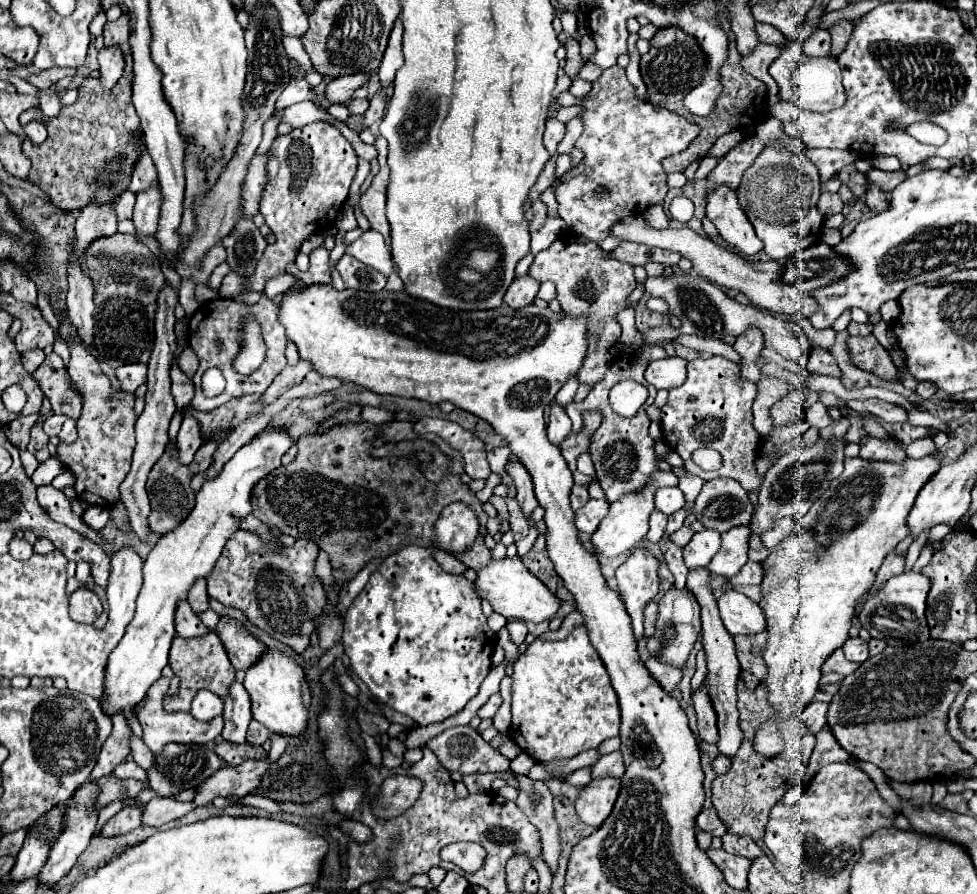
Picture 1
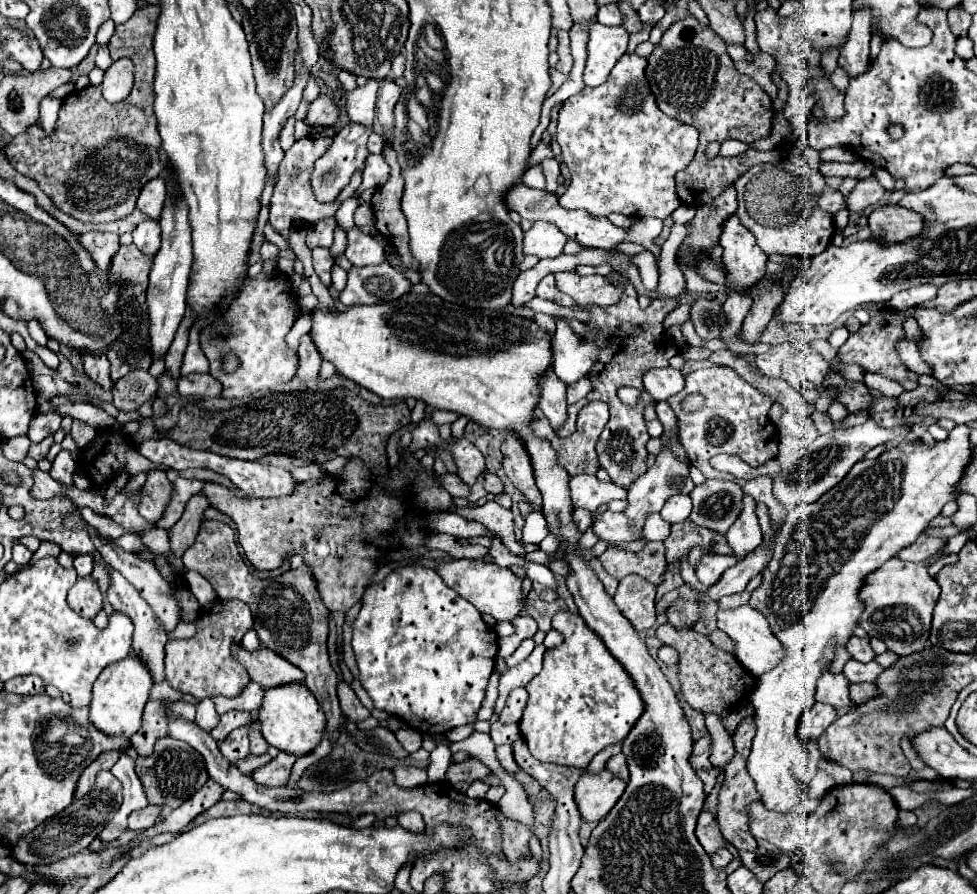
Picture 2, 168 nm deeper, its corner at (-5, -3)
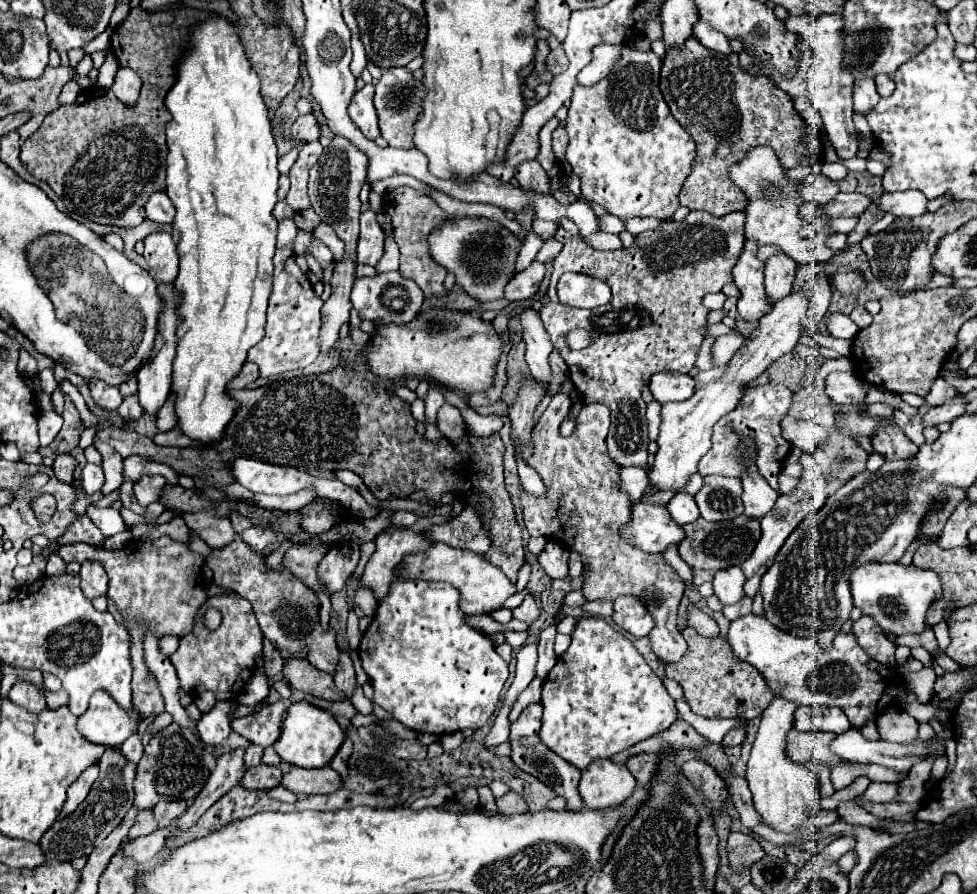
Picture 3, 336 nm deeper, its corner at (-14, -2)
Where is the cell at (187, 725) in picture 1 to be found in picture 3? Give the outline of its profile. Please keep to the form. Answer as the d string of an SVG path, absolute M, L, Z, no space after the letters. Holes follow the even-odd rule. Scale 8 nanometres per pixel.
M278 701L270 707L260 709L256 715L248 715L232 721L232 729L256 745L268 747L278 741L286 711L288 711L288 705L284 701Z

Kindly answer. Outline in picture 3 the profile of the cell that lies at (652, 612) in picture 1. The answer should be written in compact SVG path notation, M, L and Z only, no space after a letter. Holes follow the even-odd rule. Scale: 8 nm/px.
M686 627L682 631L688 651L686 655L670 663L666 667L666 677L678 681L684 689L684 697L690 705L690 709L698 715L710 717L710 719L754 719L762 715L762 711L772 703L774 695L770 689L766 689L766 683L762 681L762 675L746 665L746 661L738 659L726 641L726 637L702 637L696 629Z

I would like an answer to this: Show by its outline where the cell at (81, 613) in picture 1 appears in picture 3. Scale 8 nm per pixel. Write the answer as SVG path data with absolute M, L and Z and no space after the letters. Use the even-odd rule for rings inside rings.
M82 561L82 569L80 569L80 587L86 593L86 597L94 599L100 595L106 595L106 585L108 585L108 577L104 567L98 561Z

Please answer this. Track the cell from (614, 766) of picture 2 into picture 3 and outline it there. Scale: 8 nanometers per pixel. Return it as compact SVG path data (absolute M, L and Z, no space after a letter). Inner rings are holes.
M648 753L636 755L636 757L632 757L632 759L626 761L626 767L630 769L630 773L638 781L638 785L650 783L654 779L656 771L658 771L658 765L660 765L660 757L648 755Z

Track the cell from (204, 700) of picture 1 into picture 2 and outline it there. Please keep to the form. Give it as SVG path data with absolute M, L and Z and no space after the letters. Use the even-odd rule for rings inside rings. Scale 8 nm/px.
M205 698L197 704L197 718L195 718L197 726L201 726L203 730L213 730L219 722L219 714L215 710L215 702L211 698Z

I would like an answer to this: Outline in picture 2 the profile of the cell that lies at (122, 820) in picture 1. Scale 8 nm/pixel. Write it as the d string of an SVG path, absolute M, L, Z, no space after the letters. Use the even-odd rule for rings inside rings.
M147 806L143 810L137 810L129 816L129 830L135 830L135 832L143 832L147 828L151 828L155 824L155 820L159 818L161 814L161 806Z

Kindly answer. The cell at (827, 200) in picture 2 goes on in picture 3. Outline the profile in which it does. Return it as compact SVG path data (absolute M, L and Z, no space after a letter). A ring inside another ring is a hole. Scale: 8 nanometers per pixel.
M820 173L808 175L798 187L798 195L810 203L828 203L828 201L832 201L832 197L836 197L838 191L840 191L838 185L826 177L822 177Z

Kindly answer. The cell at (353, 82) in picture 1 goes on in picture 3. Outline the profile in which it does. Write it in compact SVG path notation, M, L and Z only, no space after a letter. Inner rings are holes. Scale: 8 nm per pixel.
M312 113L298 117L298 119L292 123L292 127L290 127L290 137L292 137L296 143L314 141L314 139L318 139L318 135L320 135L320 127L318 127L316 117L314 117Z

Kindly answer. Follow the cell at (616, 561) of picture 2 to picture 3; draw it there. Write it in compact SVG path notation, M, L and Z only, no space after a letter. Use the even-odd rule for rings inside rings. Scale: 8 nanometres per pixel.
M564 391L558 393L556 397L552 397L548 409L542 413L542 417L538 419L538 423L532 429L534 453L528 459L528 465L532 469L536 469L536 473L542 477L546 493L544 493L544 497L536 497L526 491L520 493L524 525L530 533L530 537L538 537L538 535L548 537L548 539L560 543L562 547L566 547L568 551L576 551L580 555L584 567L588 569L588 575L586 575L586 581L582 587L586 601L614 601L620 595L634 595L636 599L640 599L654 619L654 627L650 631L652 651L662 661L674 663L686 653L686 641L680 635L678 625L676 625L676 611L678 611L680 599L684 595L684 583L676 575L676 571L662 559L662 555L642 553L642 549L630 545L626 539L620 537L620 529L630 521L632 501L618 485L622 467L608 455L608 449L606 449L606 433L610 427L610 409L606 409L606 405L602 405L602 403L584 405L578 415L574 433L568 437L562 437L560 435L562 415L558 417L556 409L570 409L570 407L572 407L570 395L566 395Z

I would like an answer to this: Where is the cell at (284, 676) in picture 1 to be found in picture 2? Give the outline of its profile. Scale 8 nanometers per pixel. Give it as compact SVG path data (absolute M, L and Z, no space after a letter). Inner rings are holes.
M303 682L281 684L281 686L265 690L263 704L259 708L259 724L261 724L261 732L263 732L265 740L271 746L275 746L283 752L295 754L295 756L303 756L303 754L311 752L323 738L325 714L321 710L319 702L315 700L315 696L307 690L307 686Z

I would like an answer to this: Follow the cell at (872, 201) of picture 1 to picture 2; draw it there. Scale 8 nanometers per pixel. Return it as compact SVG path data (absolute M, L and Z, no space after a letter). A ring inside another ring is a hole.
M885 204L869 214L869 228L873 238L893 244L919 234L923 230L923 218L919 214L915 218L915 212L897 204Z

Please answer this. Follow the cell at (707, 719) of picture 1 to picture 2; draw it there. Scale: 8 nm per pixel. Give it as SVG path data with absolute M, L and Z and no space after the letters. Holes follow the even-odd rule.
M705 734L703 738L699 738L693 746L693 754L691 754L691 764L693 768L711 768L711 762L709 762L709 756L711 756L711 736Z

